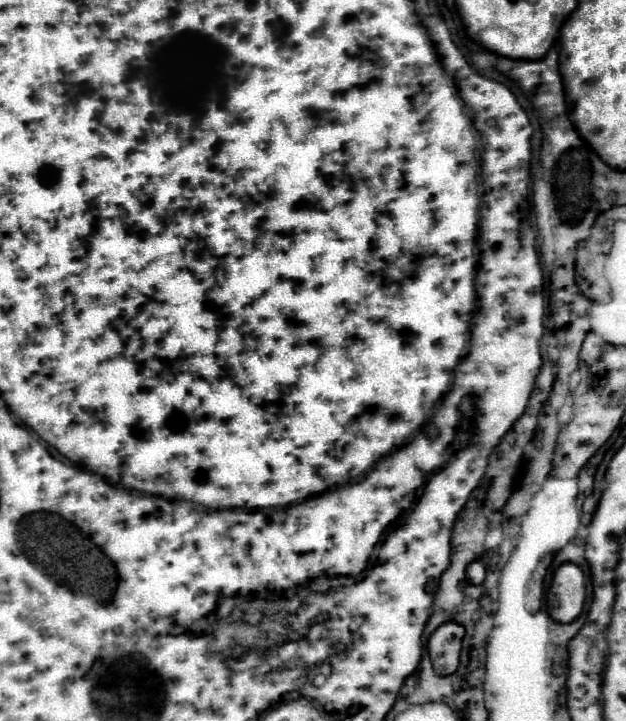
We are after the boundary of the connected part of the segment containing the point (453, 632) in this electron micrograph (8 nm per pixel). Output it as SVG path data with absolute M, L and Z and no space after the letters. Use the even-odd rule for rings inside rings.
M447 621L433 631L427 643L427 651L439 675L449 675L457 671L463 639L465 639L465 627L457 621Z

